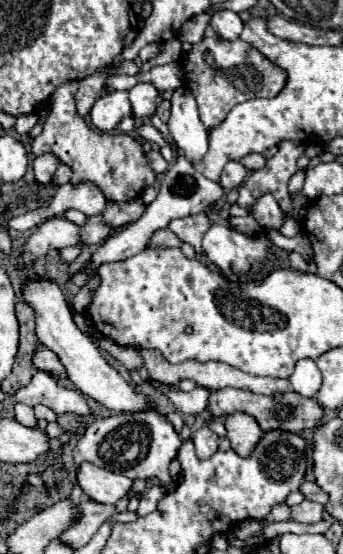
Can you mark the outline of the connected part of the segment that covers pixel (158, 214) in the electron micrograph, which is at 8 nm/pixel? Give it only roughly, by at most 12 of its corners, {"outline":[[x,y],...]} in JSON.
{"outline":[[178,152],[158,198],[110,236],[86,266],[120,262],[174,218],[200,214],[224,196]]}

